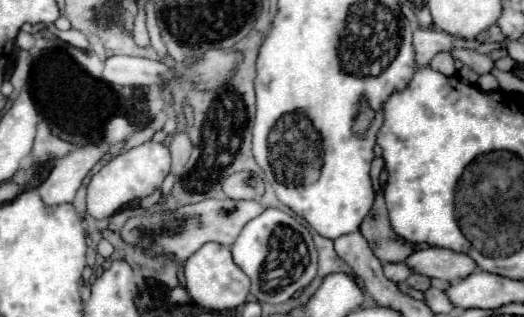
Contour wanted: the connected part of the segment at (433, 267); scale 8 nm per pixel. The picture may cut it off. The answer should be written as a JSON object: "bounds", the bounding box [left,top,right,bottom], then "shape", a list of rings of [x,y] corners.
{"bounds":[406,248,476,284],"shape":[[[446,248],[416,250],[412,252],[412,256],[408,256],[406,266],[416,274],[450,282],[450,284],[460,278],[466,278],[476,270],[476,262],[470,256]]]}

